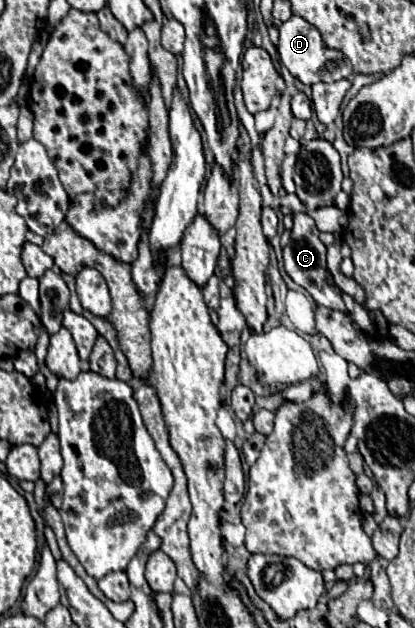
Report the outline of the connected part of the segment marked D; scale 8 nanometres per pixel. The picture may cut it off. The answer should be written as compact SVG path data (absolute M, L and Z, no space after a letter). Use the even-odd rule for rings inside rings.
M291 16L287 22L281 24L277 50L279 50L283 66L287 66L287 70L307 86L313 86L317 82L335 82L341 78L349 78L353 74L351 62L339 50L323 48L321 34L317 32L317 28L307 24L299 16Z

